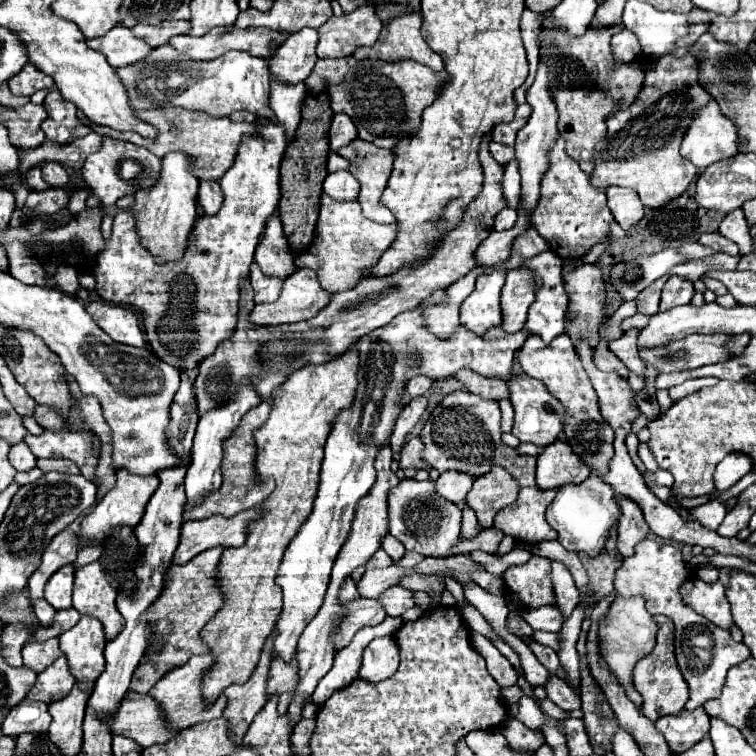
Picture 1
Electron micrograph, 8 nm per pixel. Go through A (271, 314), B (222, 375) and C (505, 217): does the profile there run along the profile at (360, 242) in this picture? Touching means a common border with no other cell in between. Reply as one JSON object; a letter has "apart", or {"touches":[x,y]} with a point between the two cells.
{"A":{"touches":[316,277]},"B":{"touches":[351,287]},"C":"apart"}

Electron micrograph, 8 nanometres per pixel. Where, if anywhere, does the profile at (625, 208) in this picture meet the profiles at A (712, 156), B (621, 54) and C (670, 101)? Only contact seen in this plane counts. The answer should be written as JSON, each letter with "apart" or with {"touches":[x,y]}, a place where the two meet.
{"A":"apart","B":"apart","C":{"touches":[629,188]}}

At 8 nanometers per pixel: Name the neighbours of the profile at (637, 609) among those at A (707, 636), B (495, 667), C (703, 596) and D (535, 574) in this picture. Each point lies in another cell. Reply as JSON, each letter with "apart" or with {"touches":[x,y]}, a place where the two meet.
{"A":{"touches":[637,595]},"B":"apart","C":"apart","D":"apart"}

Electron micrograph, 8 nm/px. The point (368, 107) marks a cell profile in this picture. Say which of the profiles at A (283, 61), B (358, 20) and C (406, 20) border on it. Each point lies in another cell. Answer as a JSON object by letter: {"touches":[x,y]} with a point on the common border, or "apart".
{"A":{"touches":[312,70]},"B":{"touches":[335,58]},"C":{"touches":[399,61]}}

